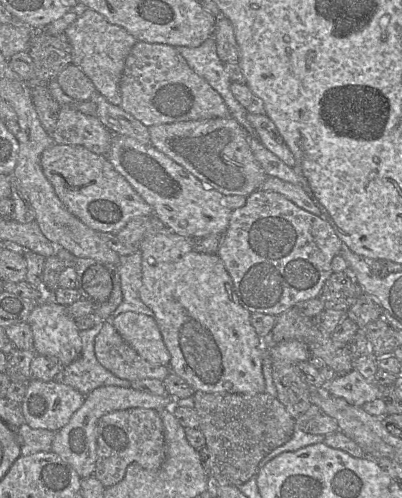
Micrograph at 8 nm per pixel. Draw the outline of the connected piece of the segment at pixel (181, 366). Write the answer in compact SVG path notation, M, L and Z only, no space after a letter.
M172 230L145 237L139 251L142 256L140 299L154 313L170 353L171 372L183 378L195 391L243 395L265 393L262 371L264 341L251 324L252 313L240 304L232 279L218 254L195 251L191 238Z

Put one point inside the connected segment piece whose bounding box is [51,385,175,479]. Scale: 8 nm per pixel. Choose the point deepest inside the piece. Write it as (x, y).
(76, 443)

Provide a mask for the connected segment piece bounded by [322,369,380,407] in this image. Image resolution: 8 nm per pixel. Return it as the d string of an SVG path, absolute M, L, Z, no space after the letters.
M353 369L325 383L326 389L335 397L345 399L352 406L363 406L379 398L380 387L367 381L359 371Z

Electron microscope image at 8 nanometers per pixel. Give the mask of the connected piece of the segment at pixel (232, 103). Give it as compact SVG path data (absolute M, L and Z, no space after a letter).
M209 37L195 48L173 47L186 60L190 68L204 78L221 95L231 113L231 117L236 119L250 136L257 136L255 129L247 120L248 111L238 102L230 89L231 80L225 71L225 62L218 57L214 37Z

